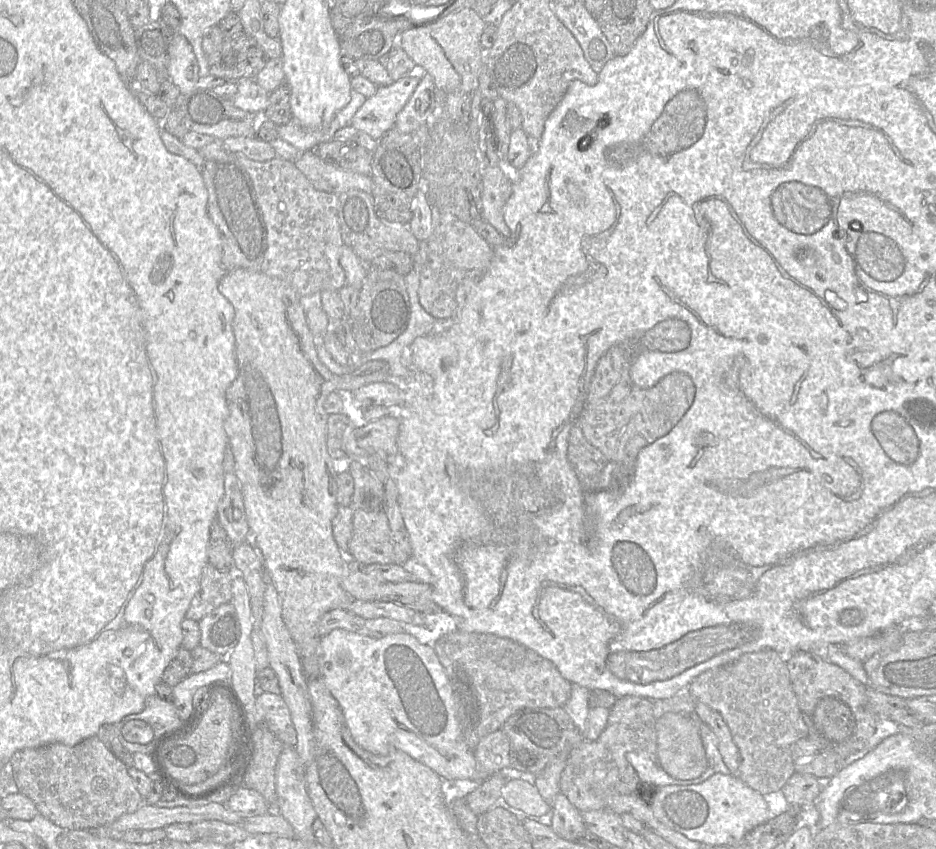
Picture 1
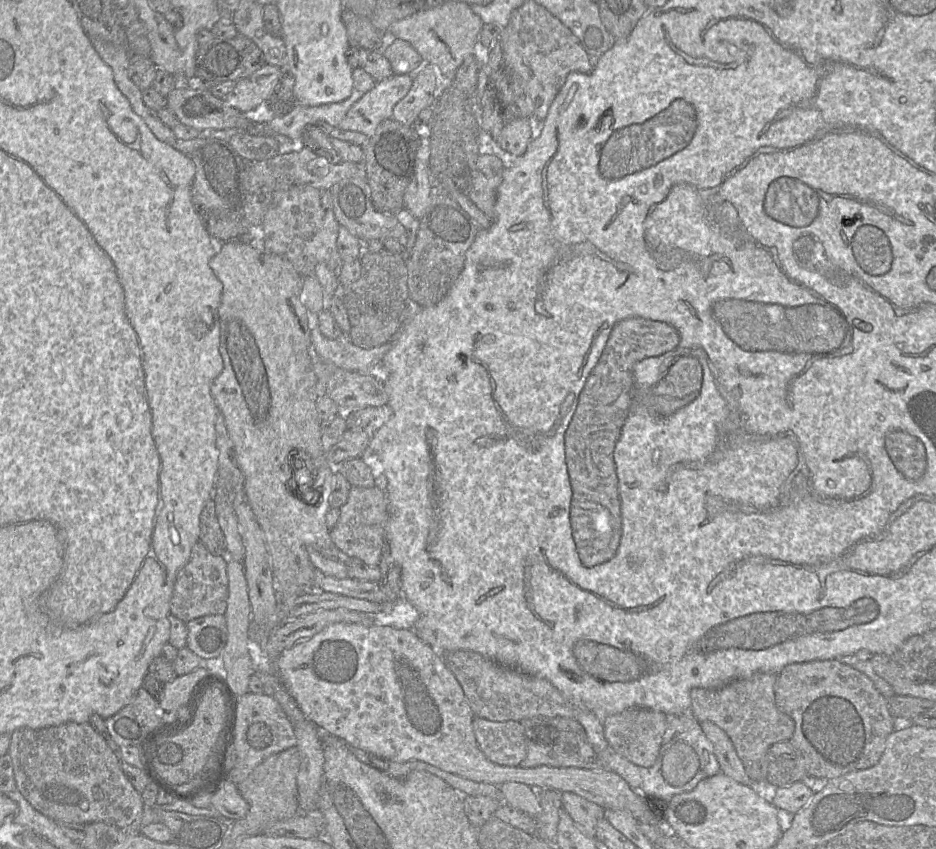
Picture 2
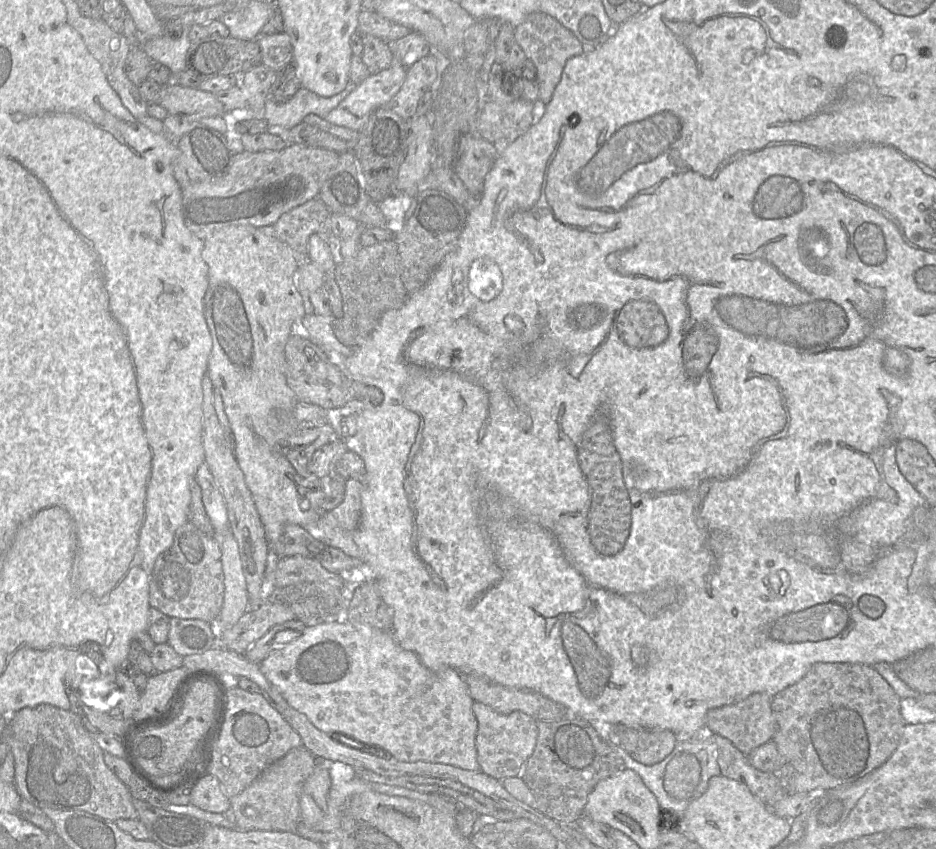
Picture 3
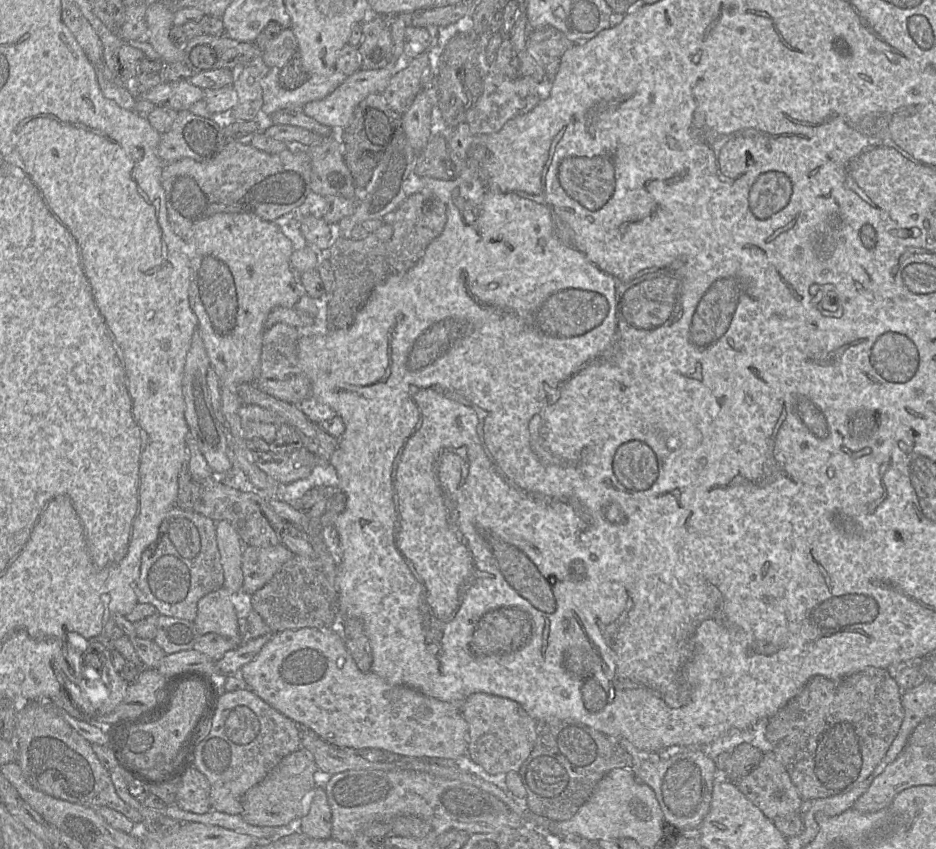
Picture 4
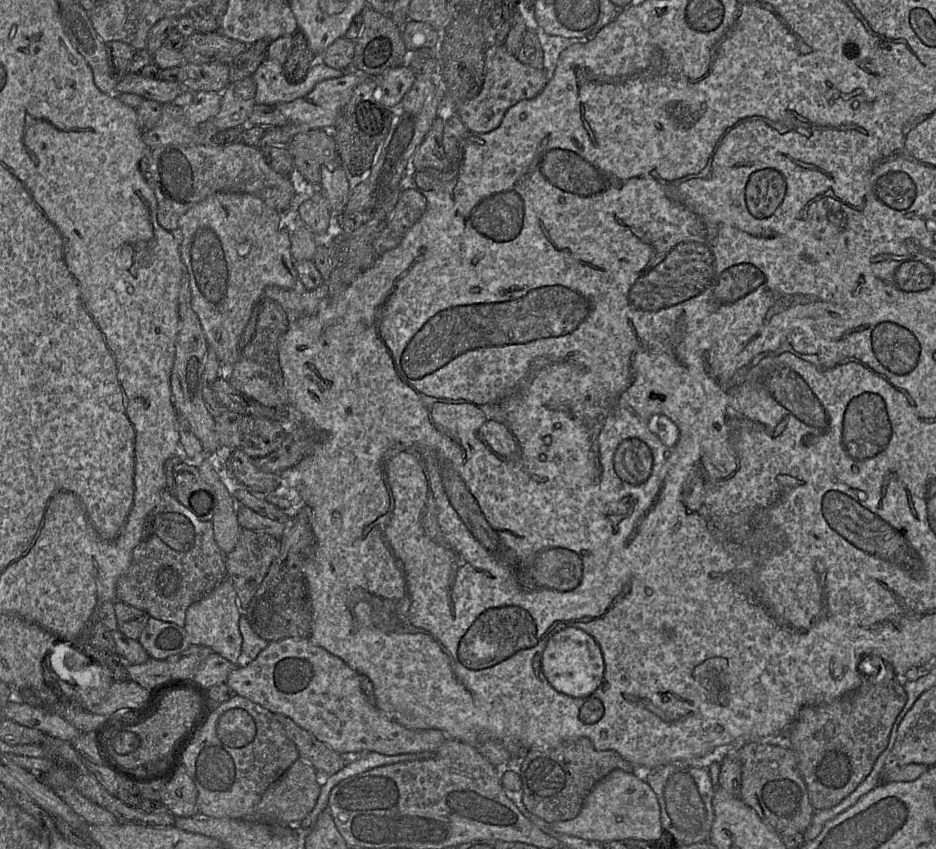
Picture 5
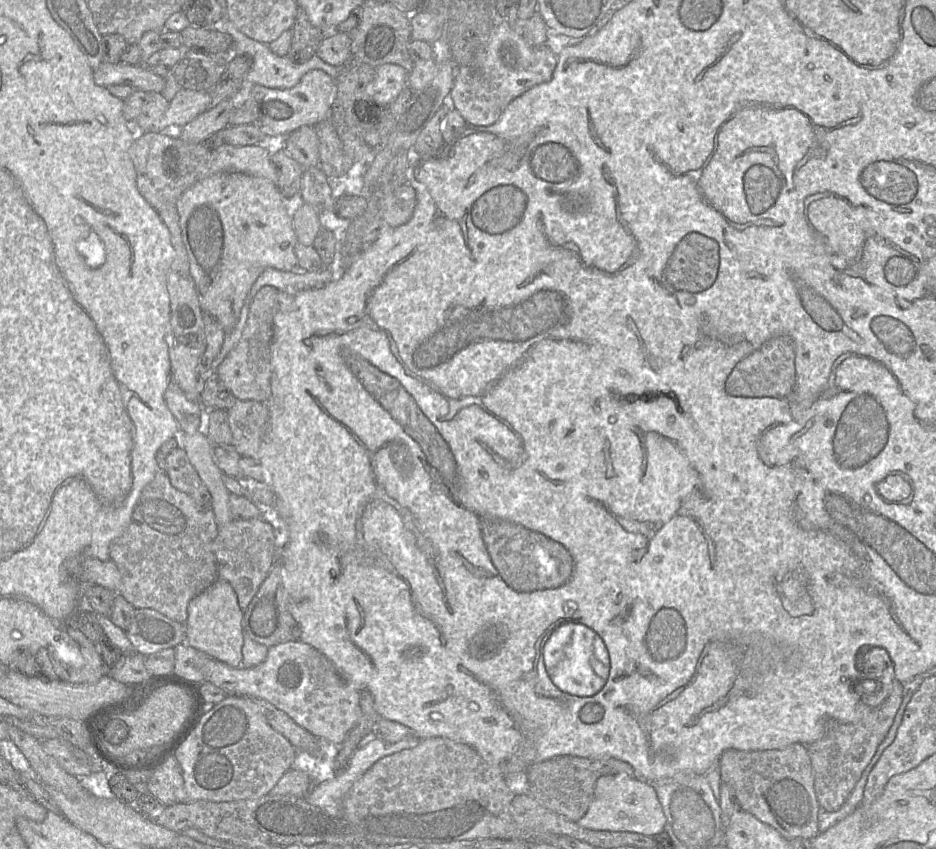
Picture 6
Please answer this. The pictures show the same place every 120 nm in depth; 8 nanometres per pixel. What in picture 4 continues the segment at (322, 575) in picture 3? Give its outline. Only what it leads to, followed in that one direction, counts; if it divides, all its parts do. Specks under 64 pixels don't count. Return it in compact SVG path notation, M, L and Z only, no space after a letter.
M282 544L258 547L246 545L242 552L242 590L253 595L291 559L294 553Z

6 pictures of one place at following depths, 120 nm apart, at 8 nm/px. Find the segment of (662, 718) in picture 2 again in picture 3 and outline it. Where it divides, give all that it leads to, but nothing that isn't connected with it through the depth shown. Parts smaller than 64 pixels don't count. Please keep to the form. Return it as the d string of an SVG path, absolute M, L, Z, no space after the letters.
M623 724L612 729L619 745L637 762L653 765L664 760L674 749L677 739L670 730L650 730Z

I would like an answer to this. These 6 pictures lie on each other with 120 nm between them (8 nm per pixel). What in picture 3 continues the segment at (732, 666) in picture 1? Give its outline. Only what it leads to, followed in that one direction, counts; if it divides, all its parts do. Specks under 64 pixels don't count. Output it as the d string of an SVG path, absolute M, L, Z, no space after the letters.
M755 693L739 702L711 709L706 714L705 731L727 738L747 756L755 748L773 739L776 722L771 709L772 698L765 693Z

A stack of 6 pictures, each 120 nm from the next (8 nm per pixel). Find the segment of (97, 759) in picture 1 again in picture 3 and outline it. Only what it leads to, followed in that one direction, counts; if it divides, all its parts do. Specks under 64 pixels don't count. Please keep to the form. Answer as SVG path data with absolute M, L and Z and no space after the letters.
M40 704L22 708L9 715L8 724L10 747L14 756L14 784L23 799L41 810L80 810L112 822L118 819L138 819L129 788L105 764L104 751L93 738L93 734L84 727L80 715L50 704Z

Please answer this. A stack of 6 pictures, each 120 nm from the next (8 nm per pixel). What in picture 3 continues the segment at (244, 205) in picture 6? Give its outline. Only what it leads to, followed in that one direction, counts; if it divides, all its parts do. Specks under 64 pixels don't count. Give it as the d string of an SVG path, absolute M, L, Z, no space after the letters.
M243 225L243 226L228 226L225 227L217 232L215 232L213 235L211 235L210 237L208 237L206 240L204 241L204 248L202 251L202 259L205 261L205 263L207 264L209 270L208 270L208 279L209 279L209 285L207 288L207 291L205 293L204 296L204 314L205 314L205 318L206 318L206 322L207 322L207 326L212 338L212 350L211 350L211 354L208 360L208 370L207 370L207 374L210 377L213 387L215 389L217 389L222 397L223 400L223 404L224 404L224 409L225 409L225 413L227 415L228 421L229 421L229 425L231 427L232 430L232 439L233 439L233 448L234 448L234 454L236 457L236 460L238 462L239 467L241 468L241 470L243 471L244 477L245 477L245 481L246 484L249 488L249 490L252 493L259 517L261 519L261 522L264 526L265 529L265 534L266 534L266 538L268 540L269 543L269 549L270 549L270 543L275 543L276 541L279 540L279 538L281 537L284 527L287 524L295 524L295 525L299 525L302 528L305 529L305 526L314 522L317 522L319 520L319 518L323 515L324 510L321 510L321 504L325 498L325 494L326 494L326 479L327 478L304 478L302 476L300 476L296 470L293 468L293 466L291 465L291 463L288 461L288 459L286 458L286 455L284 453L284 443L286 443L286 440L293 434L295 433L299 428L305 428L305 427L309 427L309 426L299 426L293 416L293 409L296 406L296 404L299 402L299 400L297 399L294 391L290 388L290 386L287 383L287 378L286 378L286 363L285 363L285 345L287 343L287 340L289 339L289 337L292 335L291 334L291 328L294 322L298 321L298 320L302 320L303 317L305 316L305 310L304 310L304 302L302 299L302 296L297 288L297 283L296 283L296 271L301 263L301 259L294 253L294 251L292 250L292 248L287 245L286 243L280 241L279 239L277 239L276 237L274 237L272 234L272 227L253 227L253 226L249 226L249 225Z

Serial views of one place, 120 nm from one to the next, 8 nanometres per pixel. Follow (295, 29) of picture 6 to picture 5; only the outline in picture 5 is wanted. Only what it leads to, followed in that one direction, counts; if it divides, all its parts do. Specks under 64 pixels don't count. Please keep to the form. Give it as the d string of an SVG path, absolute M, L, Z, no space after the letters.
M298 29L292 35L292 47L283 64L284 74L289 83L303 82L317 58L308 46L305 35Z

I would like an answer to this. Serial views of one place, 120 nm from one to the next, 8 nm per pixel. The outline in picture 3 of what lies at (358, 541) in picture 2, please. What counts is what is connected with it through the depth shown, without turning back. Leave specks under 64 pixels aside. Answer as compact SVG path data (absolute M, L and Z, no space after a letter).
M347 479L343 501L325 512L317 522L305 526L315 539L361 562L361 550L355 536L361 521L363 489L362 479Z

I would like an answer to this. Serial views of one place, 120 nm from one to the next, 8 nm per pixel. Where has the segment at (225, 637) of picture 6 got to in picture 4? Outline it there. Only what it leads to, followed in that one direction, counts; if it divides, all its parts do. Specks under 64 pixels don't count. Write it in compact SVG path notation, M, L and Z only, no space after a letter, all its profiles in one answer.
M225 586L198 601L197 616L193 622L200 636L216 633L236 643L236 647L242 644L232 593Z

